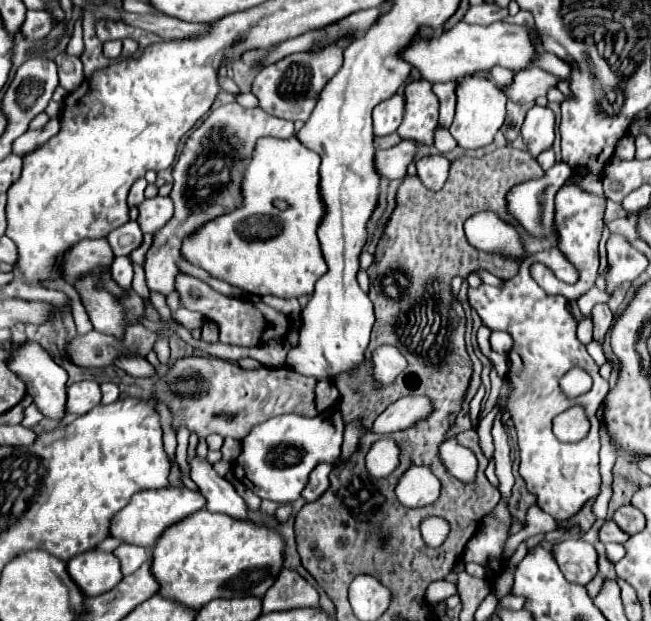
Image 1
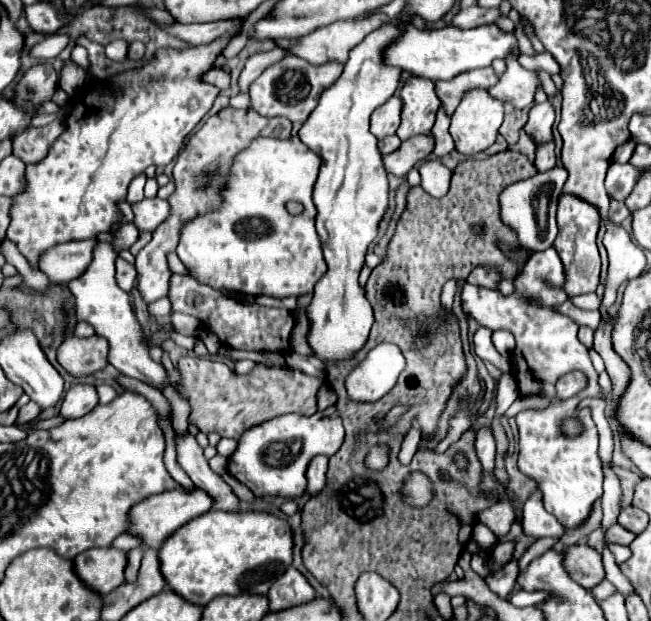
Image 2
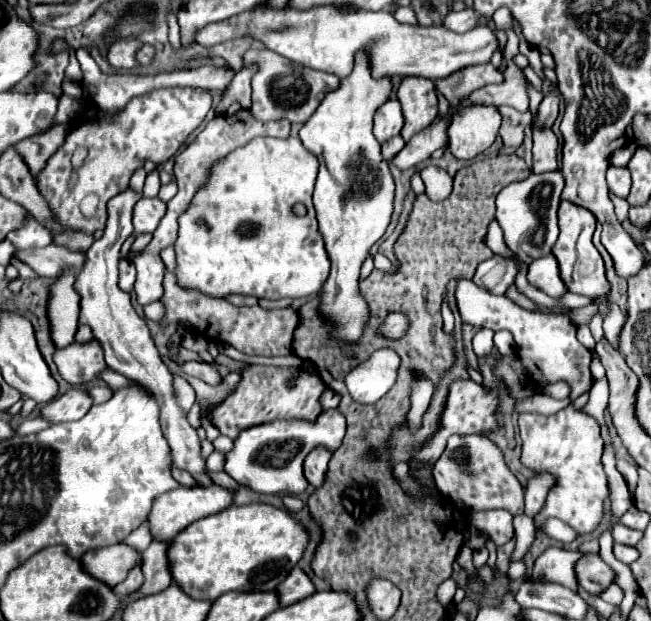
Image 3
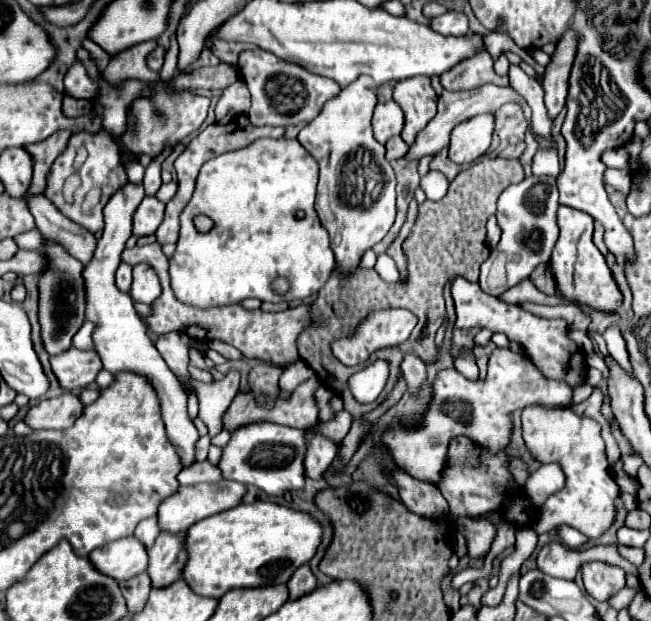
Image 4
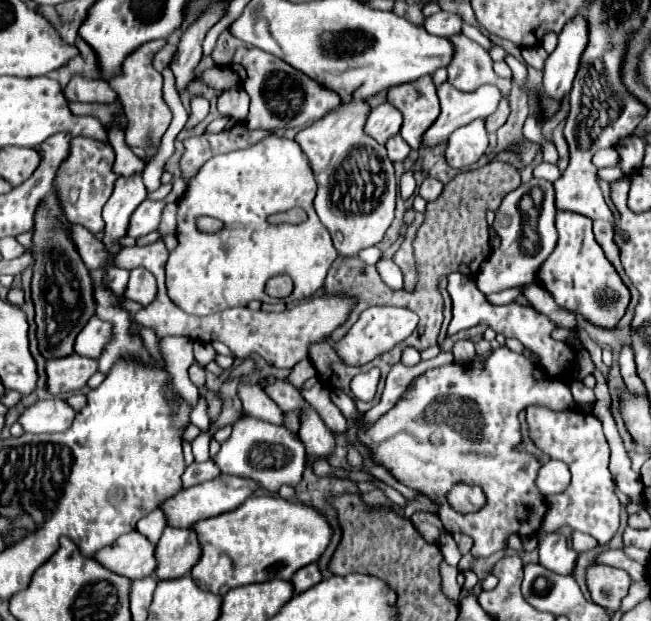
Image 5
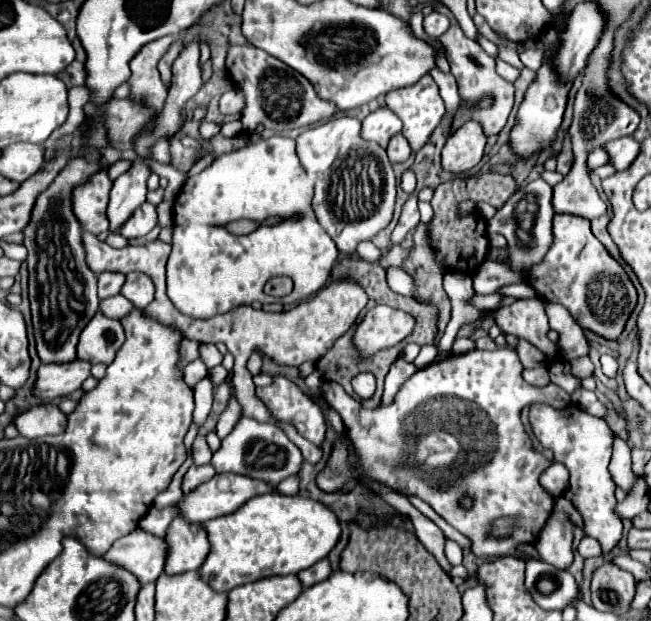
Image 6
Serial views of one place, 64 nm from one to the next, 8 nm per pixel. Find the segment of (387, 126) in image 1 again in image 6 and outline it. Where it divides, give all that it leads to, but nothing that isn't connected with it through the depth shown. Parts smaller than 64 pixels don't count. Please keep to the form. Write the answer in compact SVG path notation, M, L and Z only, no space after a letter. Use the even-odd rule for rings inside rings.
M380 108L372 114L368 114L364 120L362 120L362 130L360 130L360 136L364 140L370 140L370 142L378 142L382 148L388 146L388 140L402 130L402 122L400 118L390 112L388 108Z

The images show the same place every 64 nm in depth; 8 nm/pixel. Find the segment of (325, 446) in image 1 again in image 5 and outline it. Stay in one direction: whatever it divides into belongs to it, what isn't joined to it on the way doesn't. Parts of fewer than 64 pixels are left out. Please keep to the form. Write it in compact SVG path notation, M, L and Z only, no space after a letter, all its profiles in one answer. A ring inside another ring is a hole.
M441 350L438 356L434 360L428 360L428 362L420 362L416 366L404 366L402 362L396 362L396 366L388 372L386 376L386 388L384 388L384 398L380 398L380 402L364 414L364 422L376 422L382 414L386 414L396 402L398 398L402 396L402 392L410 386L410 382L424 374L426 370L430 368L436 368L436 366L442 366L442 364L448 364L454 361L452 352ZM242 416L234 422L232 434L222 442L220 452L214 456L214 464L222 474L244 476L262 484L268 492L276 494L282 484L296 486L304 472L304 446L294 438L294 434L284 426L274 426L264 420Z

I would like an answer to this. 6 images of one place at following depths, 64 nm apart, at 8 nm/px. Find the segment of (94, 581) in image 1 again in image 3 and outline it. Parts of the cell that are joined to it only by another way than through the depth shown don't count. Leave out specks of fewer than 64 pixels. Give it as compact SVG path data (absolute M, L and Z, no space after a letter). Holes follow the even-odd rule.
M112 544L86 552L82 564L94 578L116 586L126 580L132 568L142 566L142 554L128 544Z

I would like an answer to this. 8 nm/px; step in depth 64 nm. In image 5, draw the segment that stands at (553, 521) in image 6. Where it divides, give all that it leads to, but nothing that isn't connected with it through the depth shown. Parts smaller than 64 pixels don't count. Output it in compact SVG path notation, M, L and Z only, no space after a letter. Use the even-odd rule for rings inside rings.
M542 532L538 534L538 544L540 544L540 564L560 574L572 572L578 554L570 548L568 538L564 534Z

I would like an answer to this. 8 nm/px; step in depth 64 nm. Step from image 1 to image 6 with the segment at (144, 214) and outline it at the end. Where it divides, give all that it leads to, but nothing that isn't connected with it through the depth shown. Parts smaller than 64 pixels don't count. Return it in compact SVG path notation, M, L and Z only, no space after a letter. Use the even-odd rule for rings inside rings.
M144 202L140 208L136 208L136 212L120 226L118 234L124 238L138 238L138 236L146 236L154 226L156 226L156 208L150 202Z

